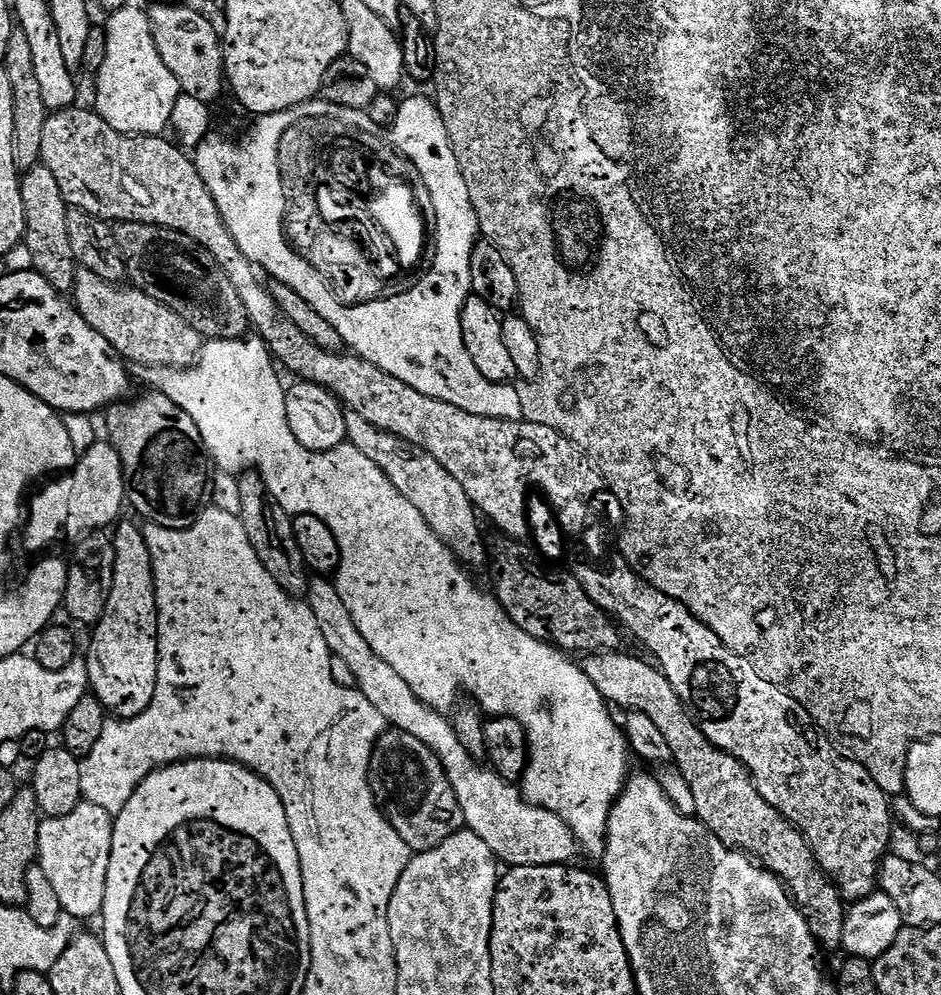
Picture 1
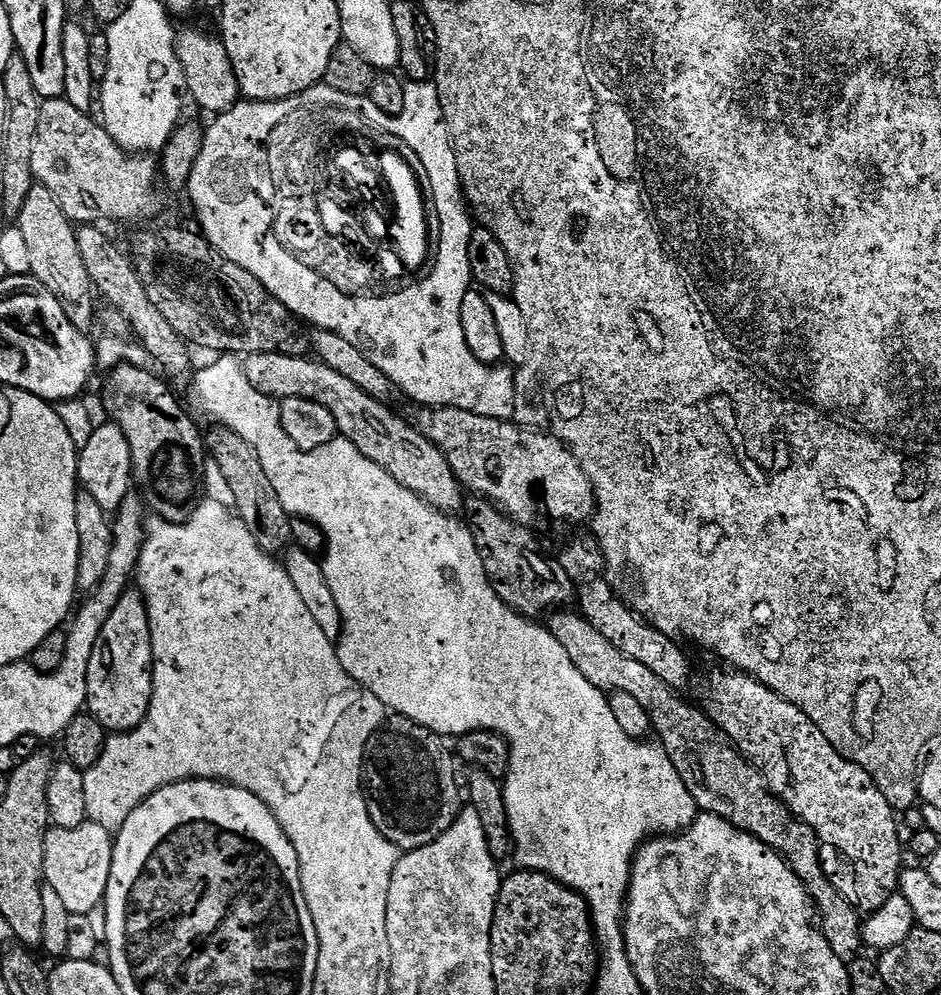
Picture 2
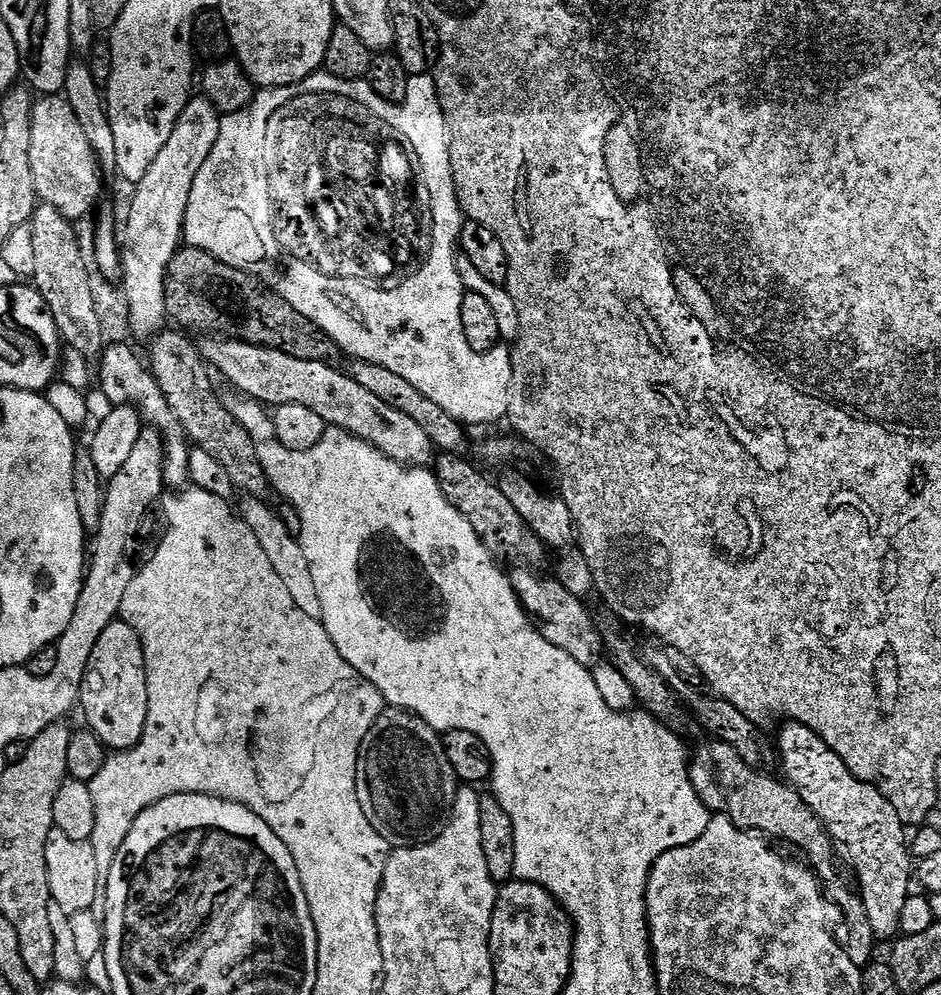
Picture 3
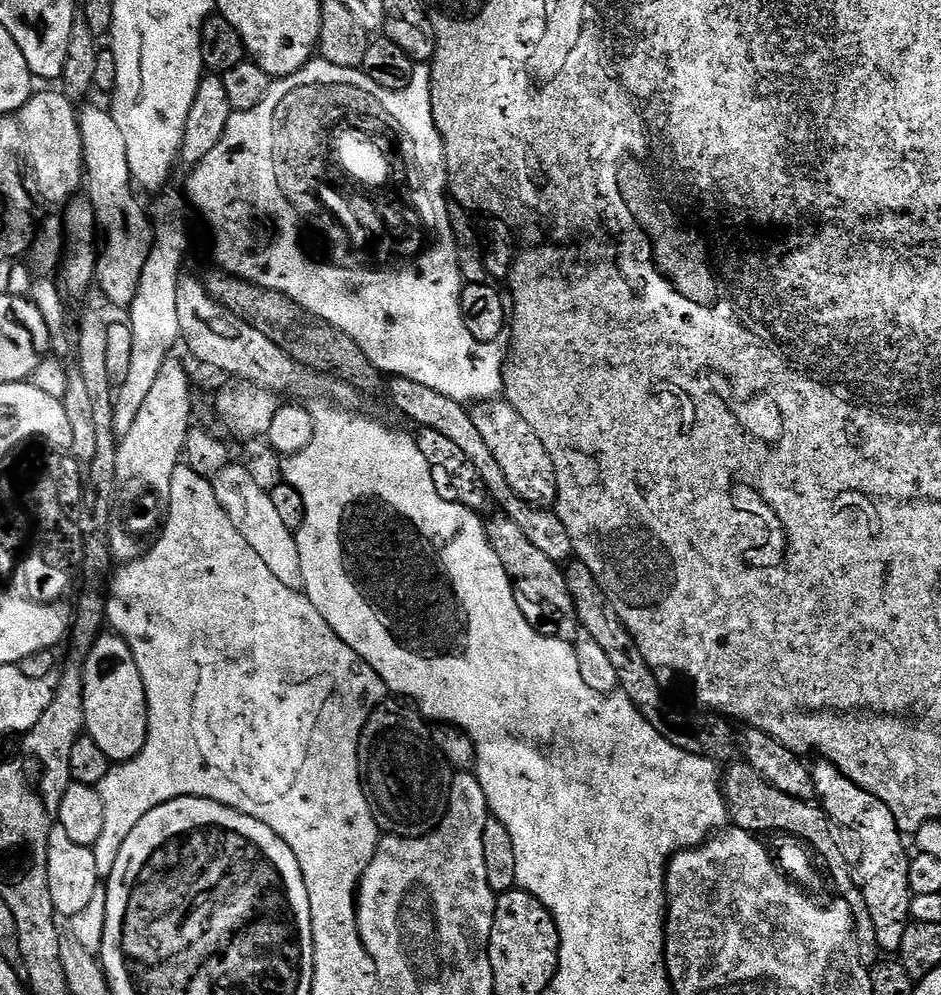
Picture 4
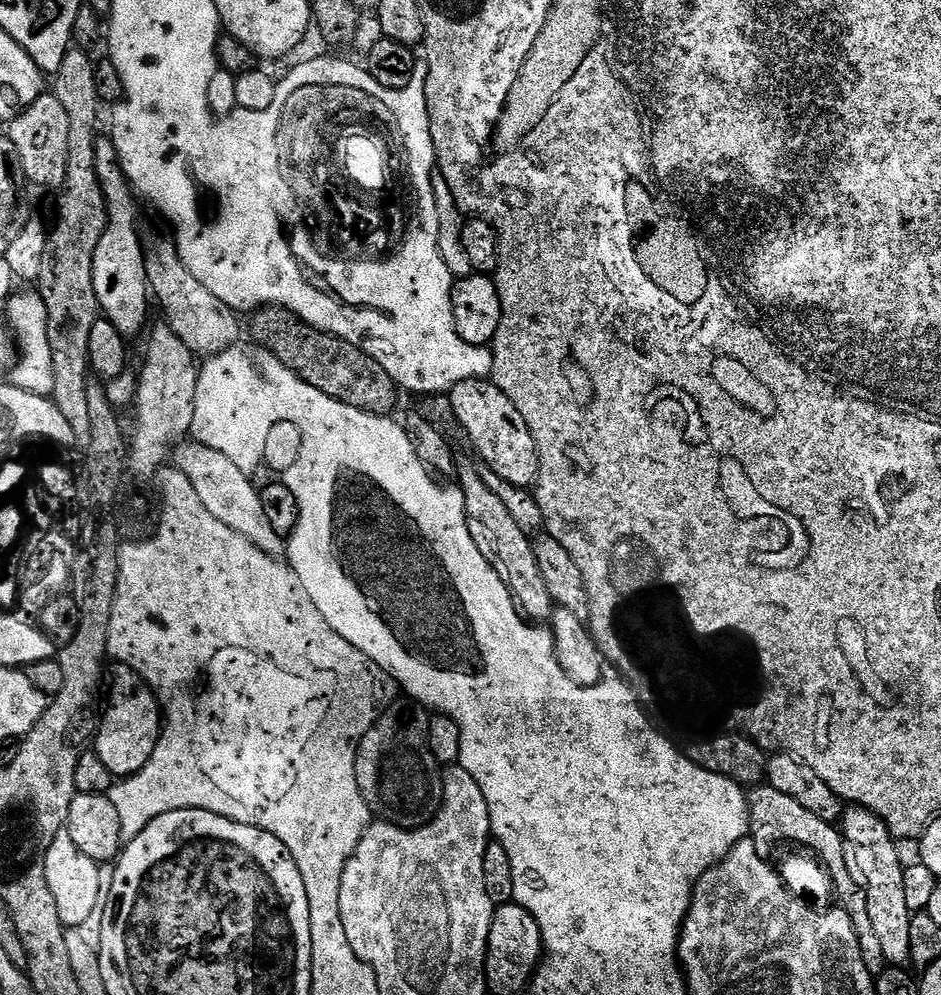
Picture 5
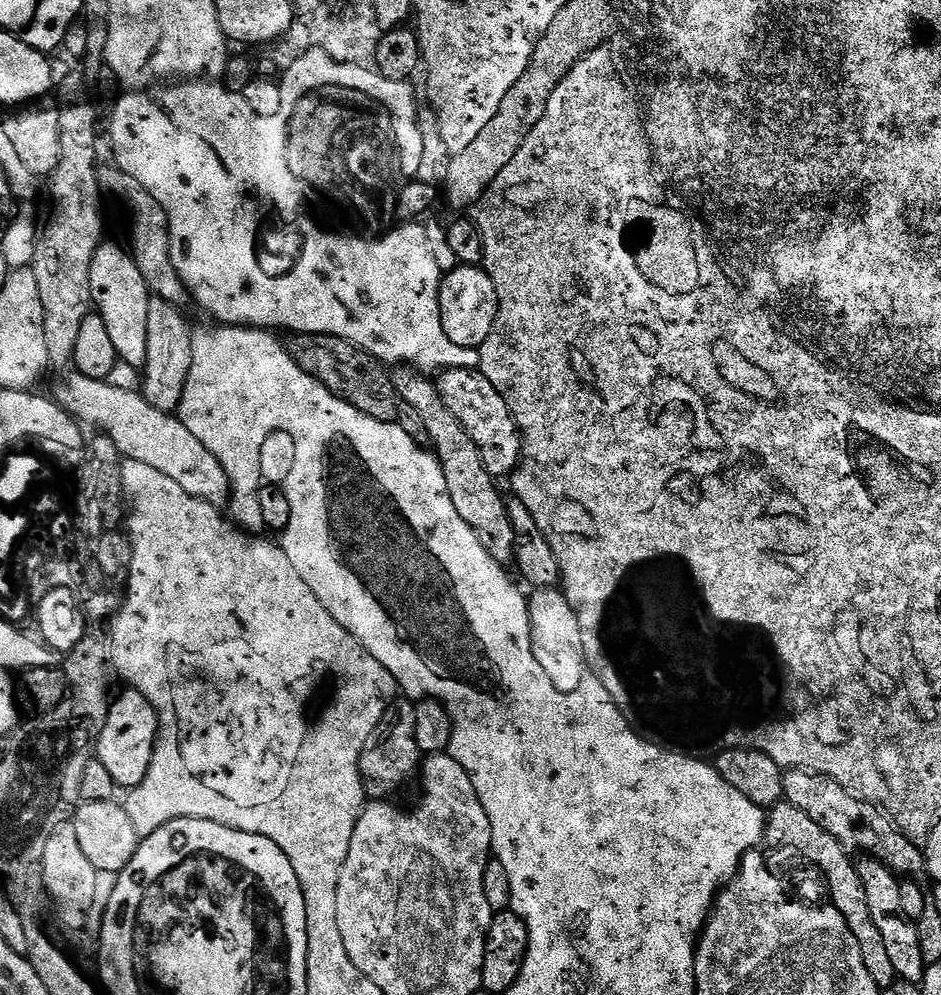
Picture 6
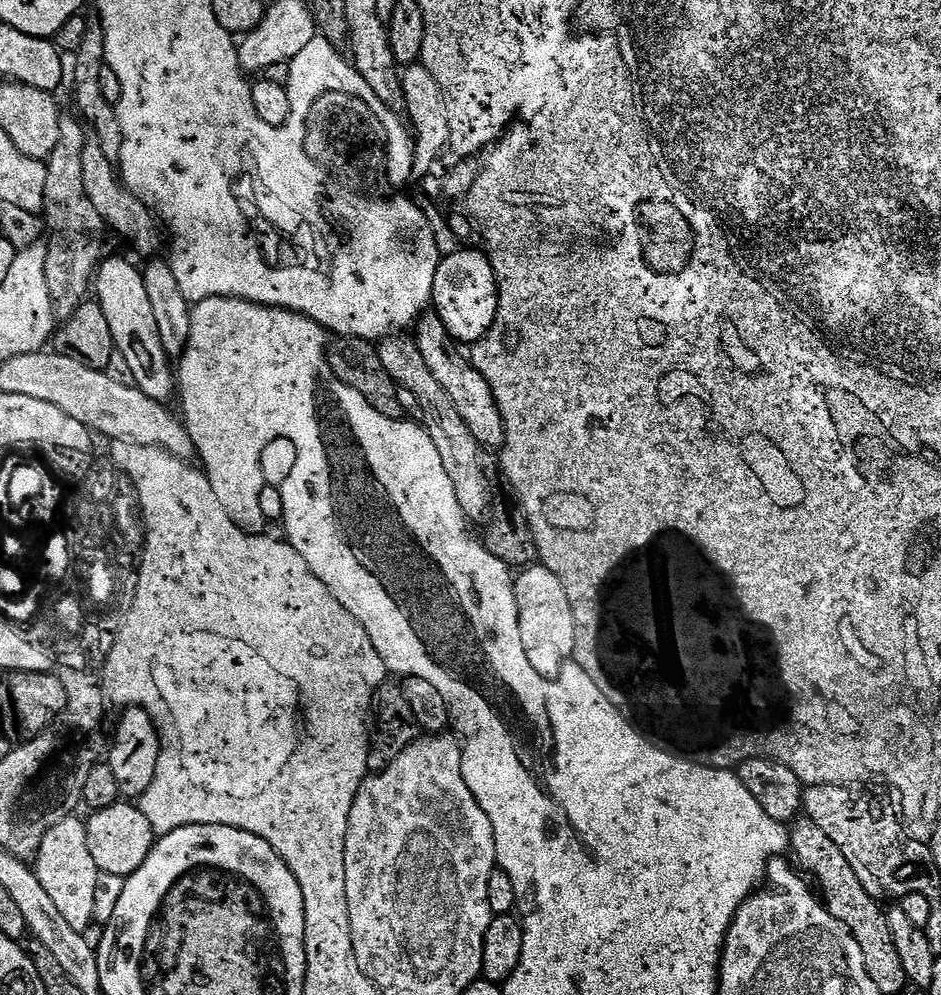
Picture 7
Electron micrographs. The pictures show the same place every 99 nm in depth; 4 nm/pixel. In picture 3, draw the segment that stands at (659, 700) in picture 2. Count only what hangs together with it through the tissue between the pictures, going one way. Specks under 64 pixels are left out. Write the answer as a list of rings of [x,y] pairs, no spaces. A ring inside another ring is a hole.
[[[524,566],[517,567],[515,570],[517,572],[511,573],[510,576],[512,589],[520,600],[521,608],[528,613],[529,620],[542,634],[542,638],[546,638],[550,646],[558,646],[558,650],[566,650],[566,654],[570,654],[574,662],[585,666],[595,665],[602,656],[602,632],[601,629],[596,629],[596,624],[588,613],[589,605],[574,594],[570,594],[570,590],[566,590],[566,586],[562,586],[555,578],[543,580],[536,573],[539,571],[529,570]],[[709,739],[707,743],[694,752],[688,770],[698,798],[702,798],[709,813],[729,816],[739,828],[763,834],[768,838],[777,836],[778,839],[804,851],[803,859],[807,867],[816,873],[816,879],[821,885],[826,886],[827,899],[835,907],[837,904],[844,915],[844,924],[848,927],[846,947],[850,962],[854,962],[854,966],[862,970],[867,968],[873,963],[872,951],[878,947],[878,941],[870,930],[870,918],[866,914],[863,898],[844,885],[844,880],[836,869],[837,849],[824,828],[824,822],[816,817],[810,806],[806,806],[806,802],[802,802],[795,788],[784,782],[779,784],[774,777],[763,776],[763,771],[746,766],[746,762],[738,758],[736,751],[720,740]]]

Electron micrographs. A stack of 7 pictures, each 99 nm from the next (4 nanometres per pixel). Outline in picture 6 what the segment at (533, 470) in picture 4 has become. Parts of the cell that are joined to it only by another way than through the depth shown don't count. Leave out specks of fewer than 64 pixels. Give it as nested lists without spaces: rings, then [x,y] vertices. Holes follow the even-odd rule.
[[[445,368],[439,373],[436,389],[442,394],[442,402],[446,402],[450,414],[454,414],[454,418],[462,422],[466,434],[474,438],[474,446],[478,446],[488,473],[494,478],[511,477],[522,459],[520,428],[504,396],[494,390],[494,382],[474,368]]]

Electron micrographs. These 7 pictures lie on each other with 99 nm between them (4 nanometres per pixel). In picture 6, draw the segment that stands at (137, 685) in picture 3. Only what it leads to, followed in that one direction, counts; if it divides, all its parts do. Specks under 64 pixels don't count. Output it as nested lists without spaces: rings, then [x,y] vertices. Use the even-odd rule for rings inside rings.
[[[125,687],[124,692],[115,693],[108,705],[106,722],[100,728],[100,740],[96,743],[95,759],[106,766],[107,772],[114,777],[117,789],[131,790],[146,778],[150,762],[154,758],[156,737],[160,731],[160,718],[156,708],[136,688]]]

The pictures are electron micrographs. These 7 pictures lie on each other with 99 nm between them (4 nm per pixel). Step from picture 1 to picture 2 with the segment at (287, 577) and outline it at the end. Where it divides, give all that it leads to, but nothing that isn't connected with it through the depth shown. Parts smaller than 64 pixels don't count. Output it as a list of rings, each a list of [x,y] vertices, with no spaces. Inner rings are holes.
[[[220,430],[217,433],[217,436],[210,440],[210,456],[219,470],[222,470],[222,478],[230,485],[232,493],[235,493],[236,515],[242,522],[246,522],[250,534],[254,534],[263,552],[283,553],[289,547],[288,540],[290,544],[293,539],[292,520],[282,506],[282,502],[278,502],[278,493],[274,490],[270,478],[266,478],[266,470],[262,470],[262,462],[258,462],[258,454],[250,445],[242,442],[238,434],[227,430]]]

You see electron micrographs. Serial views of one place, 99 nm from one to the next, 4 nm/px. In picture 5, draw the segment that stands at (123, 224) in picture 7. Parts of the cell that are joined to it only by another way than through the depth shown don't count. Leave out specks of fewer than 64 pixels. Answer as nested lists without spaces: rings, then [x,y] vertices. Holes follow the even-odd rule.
[[[160,236],[157,240],[147,241],[144,244],[144,265],[146,266],[148,287],[155,303],[156,300],[160,303],[160,308],[164,311],[165,318],[168,319],[165,320],[167,327],[172,328],[174,334],[178,334],[178,338],[182,338],[182,342],[186,342],[188,349],[200,358],[217,356],[227,348],[237,347],[241,343],[241,317],[233,308],[226,306],[226,302],[214,298],[214,294],[210,294],[210,290],[206,290],[206,286],[202,286],[202,282],[198,282],[198,278],[194,278],[194,274],[190,274],[190,270],[186,270],[186,266],[182,266],[182,258],[178,258],[175,239],[165,236]]]

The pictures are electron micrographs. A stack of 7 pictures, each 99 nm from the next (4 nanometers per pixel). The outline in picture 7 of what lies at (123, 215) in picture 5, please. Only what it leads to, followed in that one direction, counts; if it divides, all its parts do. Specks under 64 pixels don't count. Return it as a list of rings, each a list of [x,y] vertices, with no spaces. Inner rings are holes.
[[[107,260],[97,267],[94,296],[102,314],[106,314],[106,323],[110,325],[110,334],[114,338],[119,359],[124,359],[132,375],[131,383],[140,388],[142,394],[159,402],[168,402],[177,391],[178,380],[174,375],[173,361],[162,350],[162,338],[158,338],[158,326],[154,323],[154,310],[146,294],[144,273],[128,260]]]

